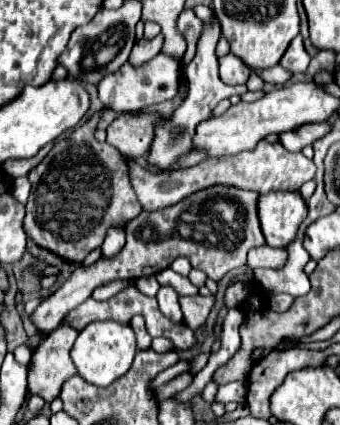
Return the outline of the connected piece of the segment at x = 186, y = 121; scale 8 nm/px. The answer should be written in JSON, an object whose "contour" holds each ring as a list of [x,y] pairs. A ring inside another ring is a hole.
{"contour":[[[215,16],[209,22],[203,22],[203,30],[201,30],[201,36],[197,40],[195,58],[189,64],[185,64],[185,76],[187,76],[187,82],[189,82],[189,94],[187,94],[185,102],[169,116],[169,120],[165,124],[157,126],[157,130],[155,130],[155,140],[153,140],[153,146],[149,150],[149,162],[159,166],[161,170],[167,168],[179,154],[185,154],[185,152],[189,152],[193,148],[191,146],[191,136],[195,134],[195,126],[211,116],[211,112],[219,104],[219,100],[229,98],[233,94],[241,96],[241,94],[247,92],[245,86],[227,86],[219,78],[217,56],[215,56],[215,44],[217,44],[219,36],[221,36],[221,26],[219,26],[219,20]]]}

